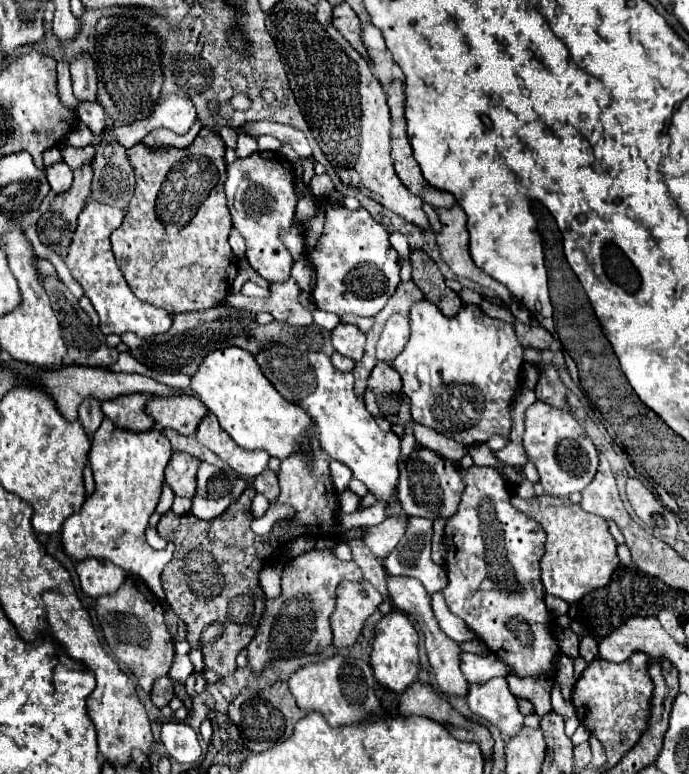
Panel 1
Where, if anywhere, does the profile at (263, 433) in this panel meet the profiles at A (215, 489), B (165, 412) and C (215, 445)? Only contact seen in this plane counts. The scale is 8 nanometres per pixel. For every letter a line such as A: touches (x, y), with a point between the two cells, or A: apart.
A: apart
B: touches (202, 402)
C: touches (233, 439)

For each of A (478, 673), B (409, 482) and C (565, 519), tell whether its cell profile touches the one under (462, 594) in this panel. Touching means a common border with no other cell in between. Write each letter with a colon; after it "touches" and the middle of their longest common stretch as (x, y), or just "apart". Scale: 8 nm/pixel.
A: touches (504, 662)
B: touches (461, 495)
C: touches (545, 540)

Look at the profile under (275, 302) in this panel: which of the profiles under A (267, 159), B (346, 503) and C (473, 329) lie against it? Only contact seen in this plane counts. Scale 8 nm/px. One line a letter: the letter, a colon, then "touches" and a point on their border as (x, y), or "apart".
A: touches (281, 281)
B: apart
C: apart

